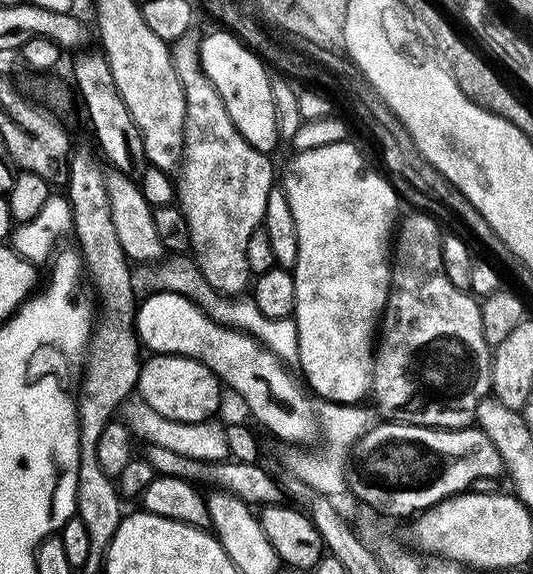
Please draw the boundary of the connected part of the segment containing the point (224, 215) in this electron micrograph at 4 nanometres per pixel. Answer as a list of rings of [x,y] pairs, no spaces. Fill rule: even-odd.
[[[188,34],[174,41],[171,57],[177,78],[181,78],[187,103],[181,165],[183,184],[181,180],[177,188],[177,204],[182,208],[185,218],[189,218],[191,252],[199,268],[193,261],[187,260],[191,258],[171,258],[159,272],[158,287],[176,296],[189,297],[218,324],[246,332],[264,344],[284,364],[295,366],[299,363],[299,328],[294,319],[274,321],[261,314],[251,298],[226,300],[223,297],[239,296],[252,287],[249,241],[263,227],[269,194],[277,187],[277,172],[275,176],[272,157],[249,146],[237,126],[233,126],[221,96],[203,72],[199,61],[200,41],[194,40],[193,36]],[[214,291],[223,296],[218,296]]]

